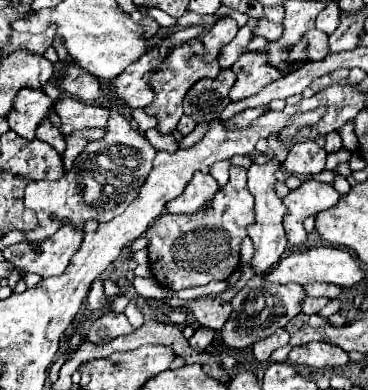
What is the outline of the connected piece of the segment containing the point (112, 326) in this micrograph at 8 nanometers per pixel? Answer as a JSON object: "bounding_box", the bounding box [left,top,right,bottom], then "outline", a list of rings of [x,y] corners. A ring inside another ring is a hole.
{"bounding_box":[88,311,134,343],"outline":[[[108,311],[104,315],[100,315],[92,327],[88,329],[88,339],[94,341],[94,343],[106,343],[114,337],[120,337],[120,335],[128,335],[132,333],[134,327],[130,325],[128,317],[124,313],[116,313],[116,311]]]}

